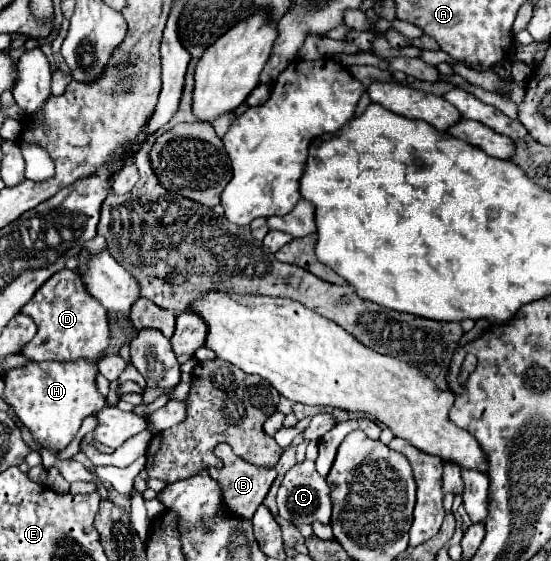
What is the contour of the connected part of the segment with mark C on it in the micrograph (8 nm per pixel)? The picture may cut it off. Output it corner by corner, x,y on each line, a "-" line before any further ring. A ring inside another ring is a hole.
305,459
301,463
295,463
283,477
279,493
277,493
277,507
279,517
293,523
293,525
311,525
315,521
329,525
331,519
331,499
329,499
329,485
325,479
317,473
315,463

